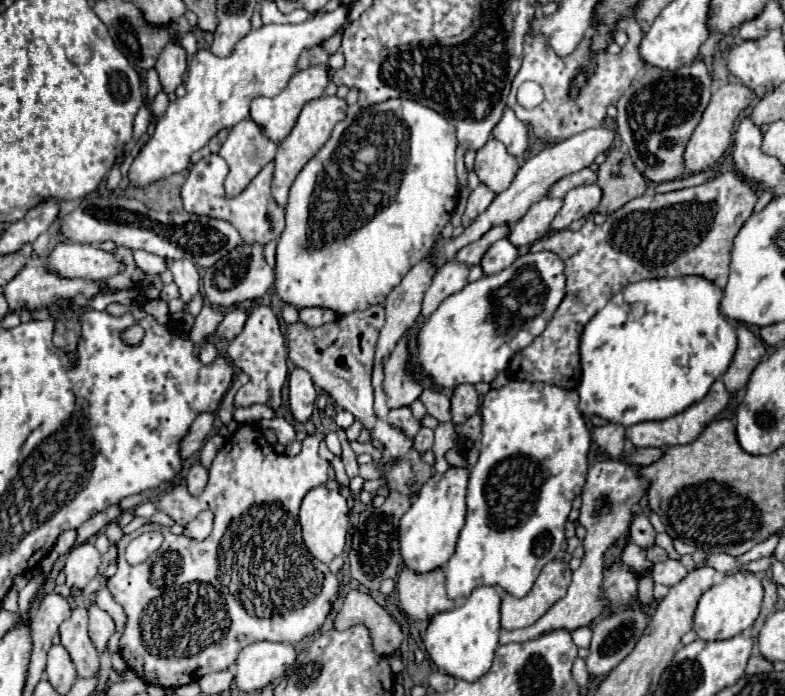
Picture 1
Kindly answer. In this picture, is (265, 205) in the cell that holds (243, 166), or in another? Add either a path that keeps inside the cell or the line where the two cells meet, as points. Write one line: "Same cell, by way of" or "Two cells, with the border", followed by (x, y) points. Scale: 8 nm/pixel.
Two cells, with the border (230, 198), (235, 198), (238, 194), (241, 194), (248, 187), (248, 184), (262, 171), (262, 168), (266, 164), (273, 162)

